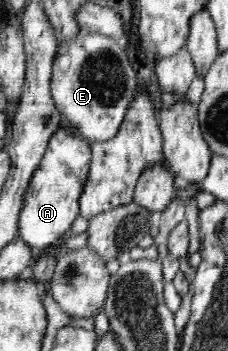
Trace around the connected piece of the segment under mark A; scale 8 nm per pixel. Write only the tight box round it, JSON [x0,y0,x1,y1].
[17,127,91,250]

